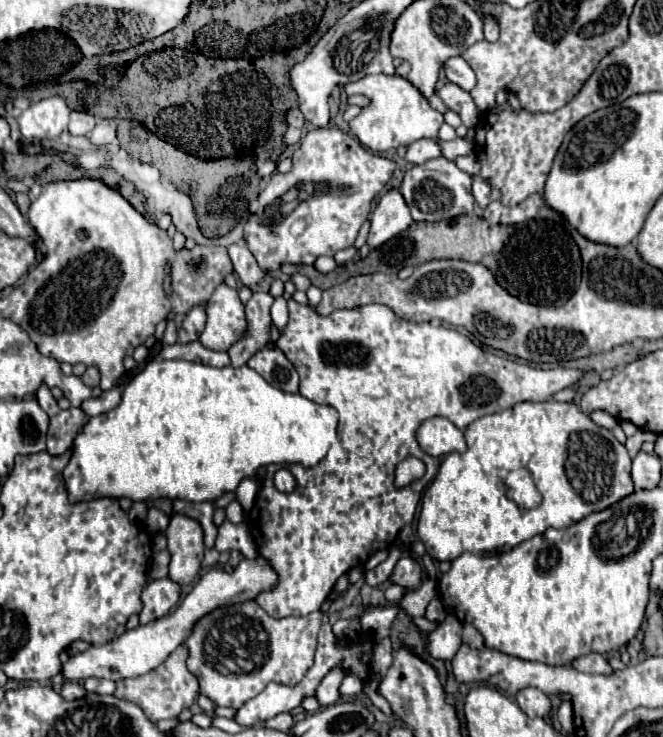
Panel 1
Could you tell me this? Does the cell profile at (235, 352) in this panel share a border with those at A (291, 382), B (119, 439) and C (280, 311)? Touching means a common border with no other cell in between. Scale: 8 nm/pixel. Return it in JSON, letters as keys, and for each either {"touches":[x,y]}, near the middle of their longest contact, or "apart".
{"A":{"touches":[256,352]},"B":{"touches":[238,366]},"C":{"touches":[269,312]}}

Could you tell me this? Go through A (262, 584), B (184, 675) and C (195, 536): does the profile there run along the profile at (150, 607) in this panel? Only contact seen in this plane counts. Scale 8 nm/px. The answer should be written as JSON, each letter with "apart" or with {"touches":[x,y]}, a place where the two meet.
{"A":{"touches":[161,616]},"B":"apart","C":{"touches":[174,581]}}

